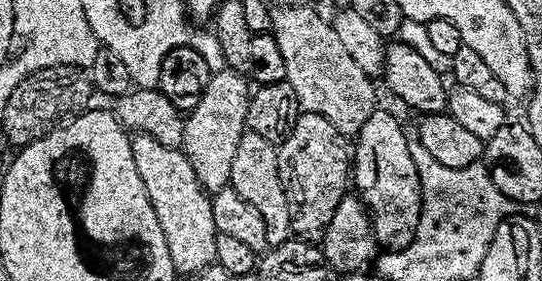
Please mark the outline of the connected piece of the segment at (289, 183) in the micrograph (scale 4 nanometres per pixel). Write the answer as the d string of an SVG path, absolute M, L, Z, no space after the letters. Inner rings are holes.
M303 111L283 142L278 144L279 176L289 205L291 234L297 239L322 240L338 202L349 191L349 143L325 117Z

